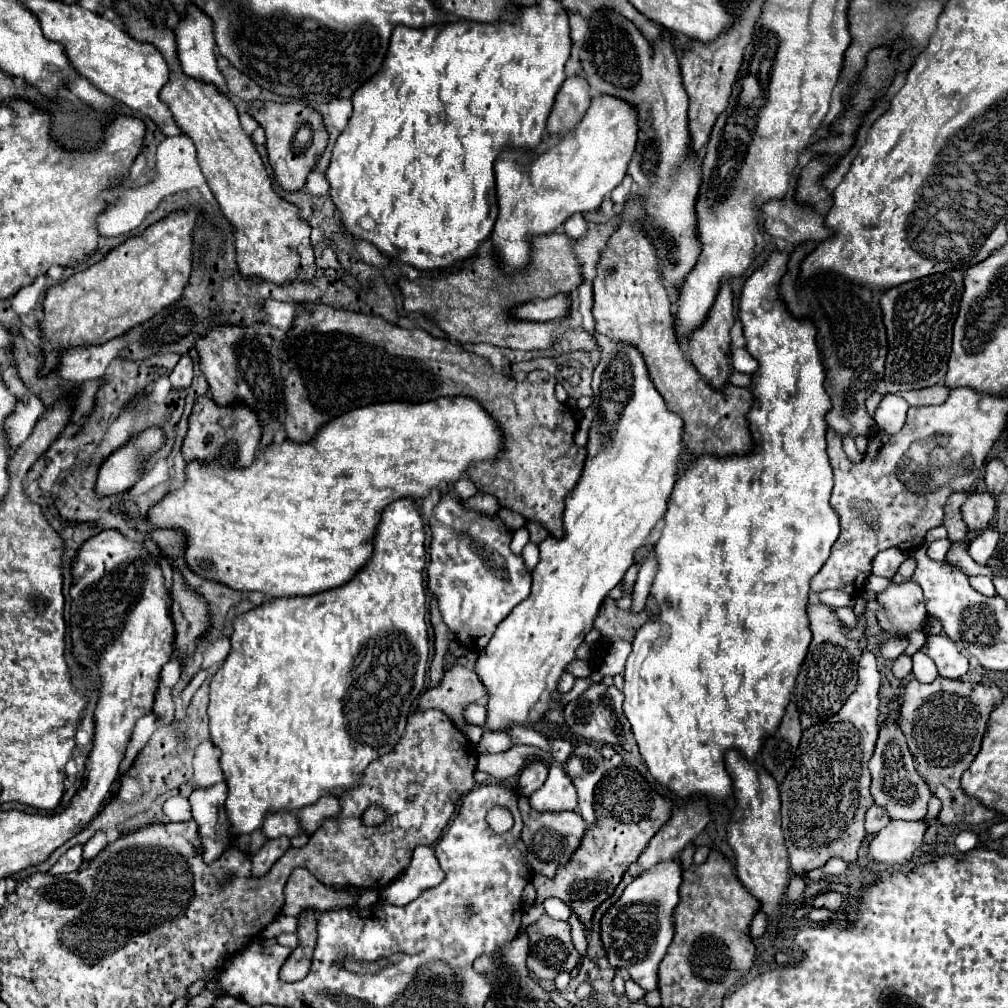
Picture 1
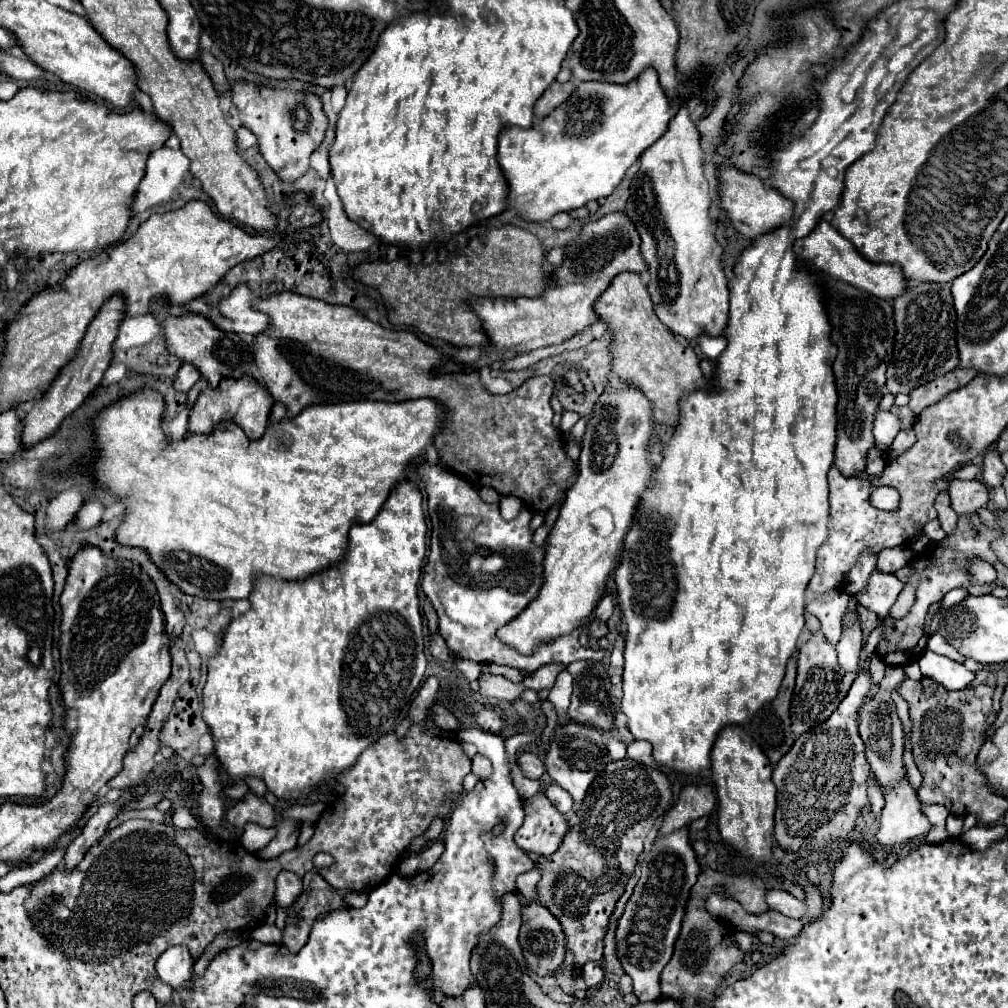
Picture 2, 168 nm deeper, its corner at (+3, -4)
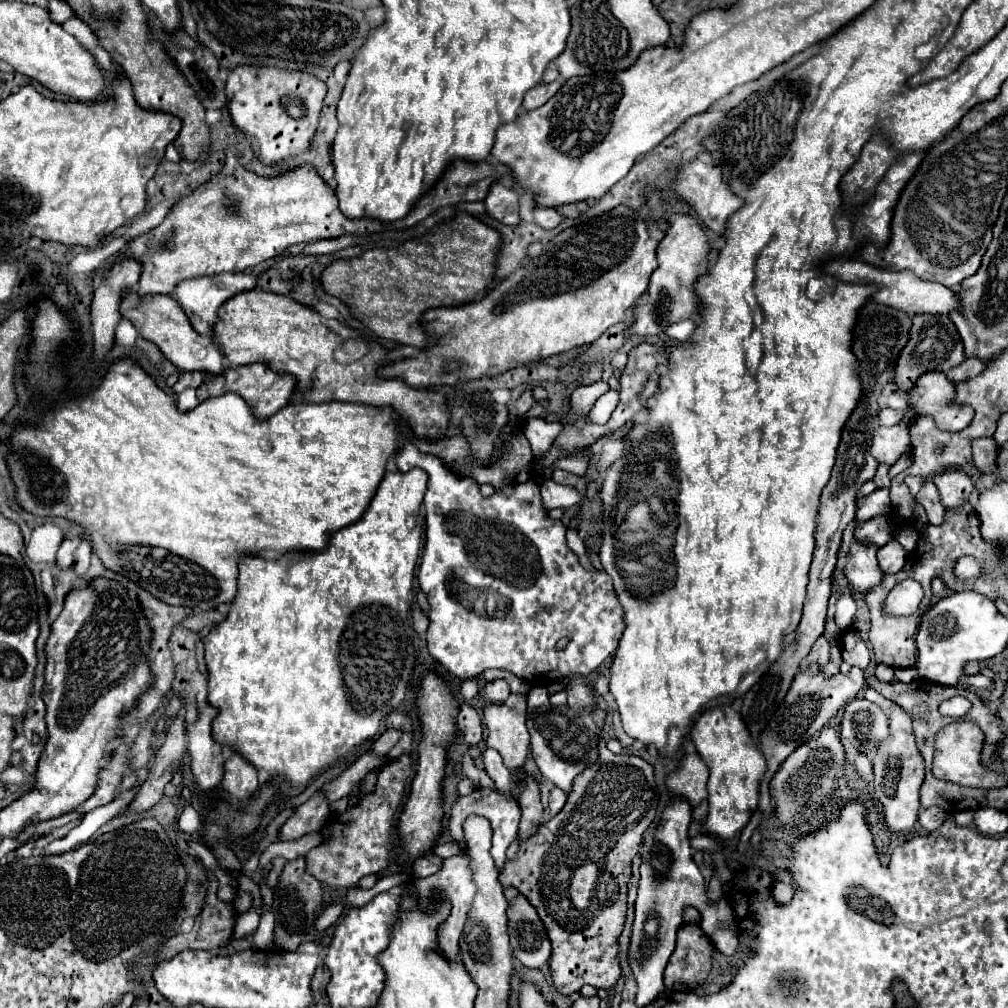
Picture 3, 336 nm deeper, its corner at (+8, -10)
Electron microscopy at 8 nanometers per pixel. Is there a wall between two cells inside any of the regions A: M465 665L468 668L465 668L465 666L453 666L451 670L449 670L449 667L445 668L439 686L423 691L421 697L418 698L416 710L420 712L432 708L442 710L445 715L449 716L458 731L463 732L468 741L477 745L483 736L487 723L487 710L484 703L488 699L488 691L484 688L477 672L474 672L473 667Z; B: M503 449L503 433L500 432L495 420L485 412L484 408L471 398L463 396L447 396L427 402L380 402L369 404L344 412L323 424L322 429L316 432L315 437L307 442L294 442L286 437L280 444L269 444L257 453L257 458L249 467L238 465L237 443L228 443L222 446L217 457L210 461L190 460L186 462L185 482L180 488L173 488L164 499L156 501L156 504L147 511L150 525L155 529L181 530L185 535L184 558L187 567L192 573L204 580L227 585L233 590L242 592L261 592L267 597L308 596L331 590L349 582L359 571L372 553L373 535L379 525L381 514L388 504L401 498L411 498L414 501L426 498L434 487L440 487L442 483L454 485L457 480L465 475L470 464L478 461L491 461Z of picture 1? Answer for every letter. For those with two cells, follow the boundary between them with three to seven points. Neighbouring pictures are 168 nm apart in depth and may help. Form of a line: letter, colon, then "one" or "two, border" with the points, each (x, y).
A: two, border (483, 703), (475, 701), (469, 703), (462, 710), (462, 714), (469, 723), (484, 728)
B: one

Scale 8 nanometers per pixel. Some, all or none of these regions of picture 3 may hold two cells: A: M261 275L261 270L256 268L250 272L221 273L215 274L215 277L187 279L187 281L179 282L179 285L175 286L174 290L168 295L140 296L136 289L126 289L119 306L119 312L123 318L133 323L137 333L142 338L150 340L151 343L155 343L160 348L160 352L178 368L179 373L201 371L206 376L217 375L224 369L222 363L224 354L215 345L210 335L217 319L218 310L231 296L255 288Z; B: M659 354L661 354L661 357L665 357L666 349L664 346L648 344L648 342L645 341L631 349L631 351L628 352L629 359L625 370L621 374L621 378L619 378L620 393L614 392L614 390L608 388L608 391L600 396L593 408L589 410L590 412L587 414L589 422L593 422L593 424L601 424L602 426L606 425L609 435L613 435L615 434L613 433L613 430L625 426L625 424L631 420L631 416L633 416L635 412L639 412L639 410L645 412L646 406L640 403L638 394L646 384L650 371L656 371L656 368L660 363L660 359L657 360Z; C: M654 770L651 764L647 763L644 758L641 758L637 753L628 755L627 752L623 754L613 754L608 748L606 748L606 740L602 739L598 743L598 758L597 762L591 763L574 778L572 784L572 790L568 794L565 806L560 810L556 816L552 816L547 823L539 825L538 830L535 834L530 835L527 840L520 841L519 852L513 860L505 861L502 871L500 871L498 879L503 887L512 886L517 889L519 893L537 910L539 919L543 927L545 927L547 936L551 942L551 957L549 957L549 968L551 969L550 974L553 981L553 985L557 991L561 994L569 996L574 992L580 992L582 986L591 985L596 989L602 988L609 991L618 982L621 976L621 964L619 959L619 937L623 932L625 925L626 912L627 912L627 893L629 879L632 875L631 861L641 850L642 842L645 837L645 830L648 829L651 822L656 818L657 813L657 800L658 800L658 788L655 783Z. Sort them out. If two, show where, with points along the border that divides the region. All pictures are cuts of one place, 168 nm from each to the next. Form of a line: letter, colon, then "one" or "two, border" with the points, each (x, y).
A: two, border (168, 294), (182, 310), (190, 325), (198, 333), (209, 335)
B: two, border (619, 393), (618, 402), (606, 424)
C: one

